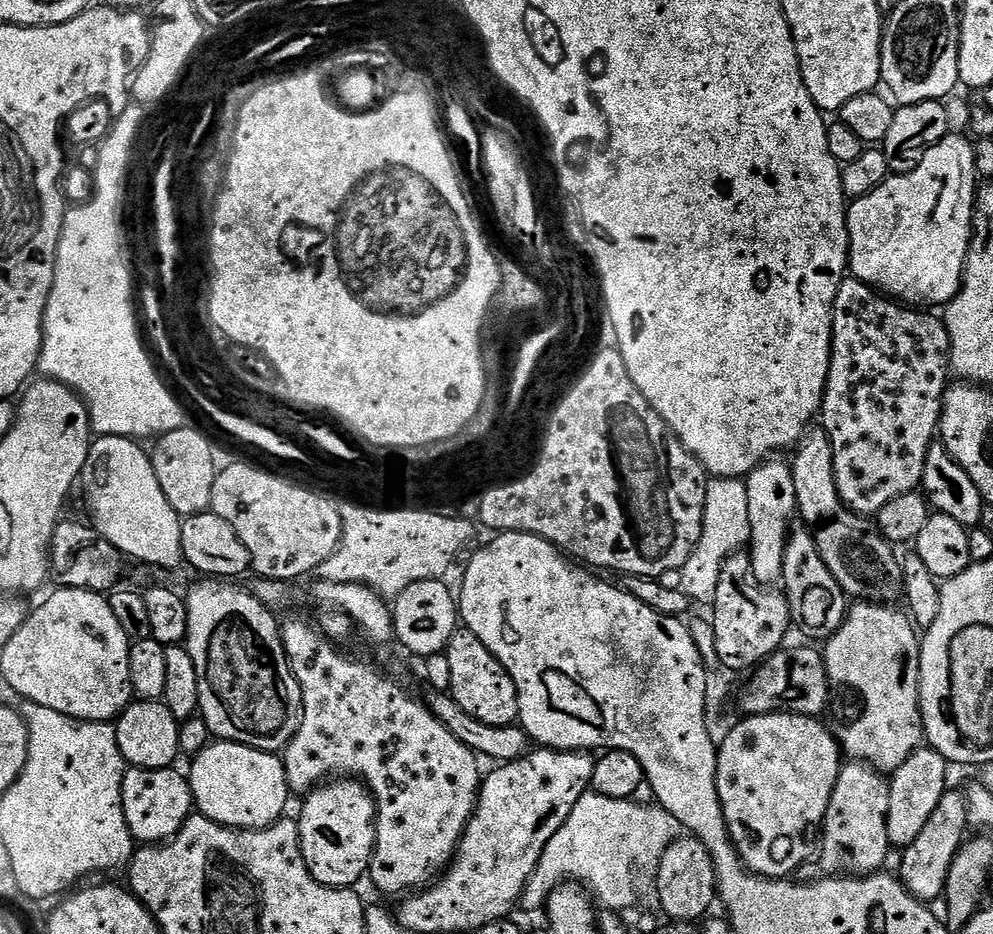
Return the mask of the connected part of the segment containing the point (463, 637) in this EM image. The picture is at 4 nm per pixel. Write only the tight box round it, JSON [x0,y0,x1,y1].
[446,631,520,726]

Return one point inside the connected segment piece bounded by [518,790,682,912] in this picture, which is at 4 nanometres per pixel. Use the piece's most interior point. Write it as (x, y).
(609, 846)

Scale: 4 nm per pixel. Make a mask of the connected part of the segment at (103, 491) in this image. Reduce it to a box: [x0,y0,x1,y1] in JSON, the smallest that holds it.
[80,436,182,568]

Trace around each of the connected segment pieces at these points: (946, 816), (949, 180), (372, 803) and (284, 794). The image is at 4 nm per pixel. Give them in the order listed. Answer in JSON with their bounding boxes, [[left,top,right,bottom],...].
[[898,790,969,902],[847,134,977,306],[298,778,376,888],[187,740,290,828]]

